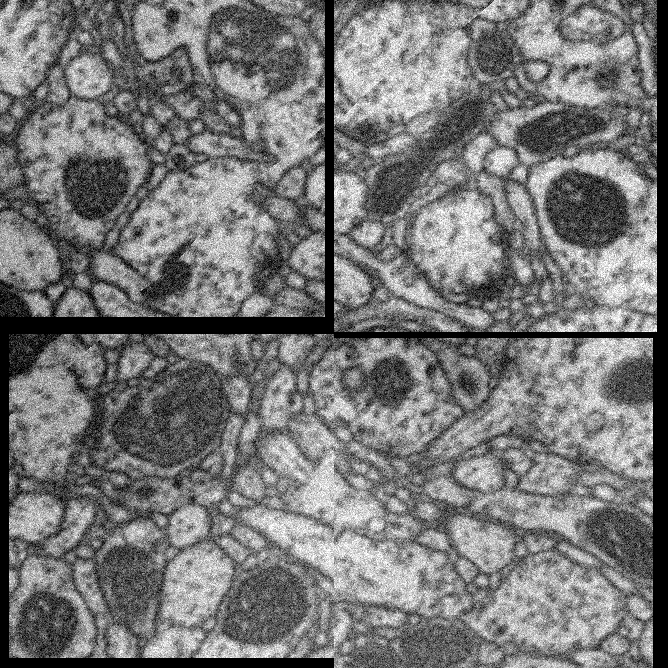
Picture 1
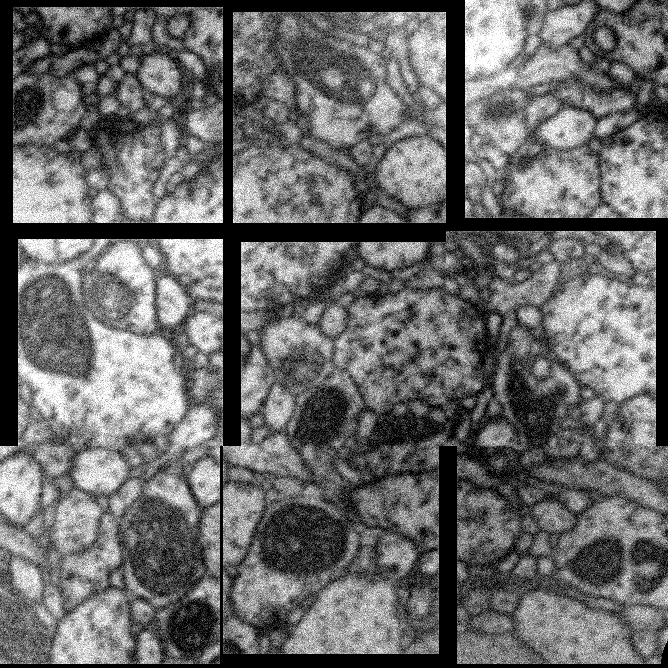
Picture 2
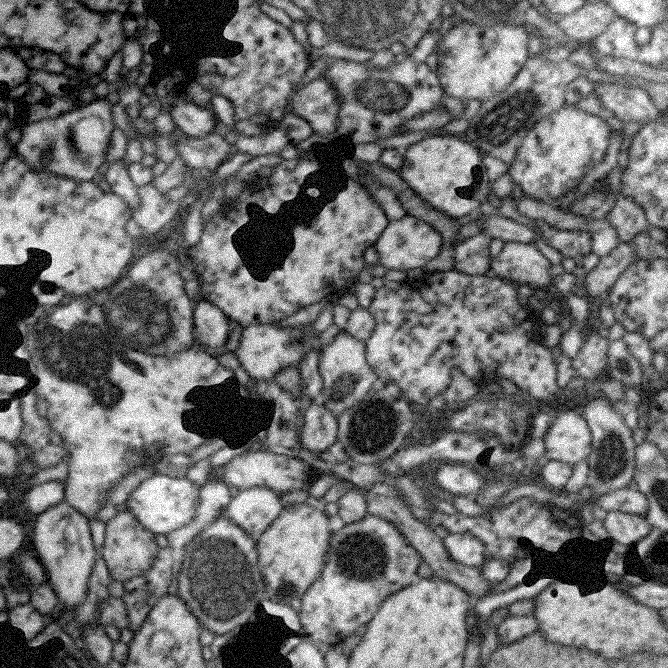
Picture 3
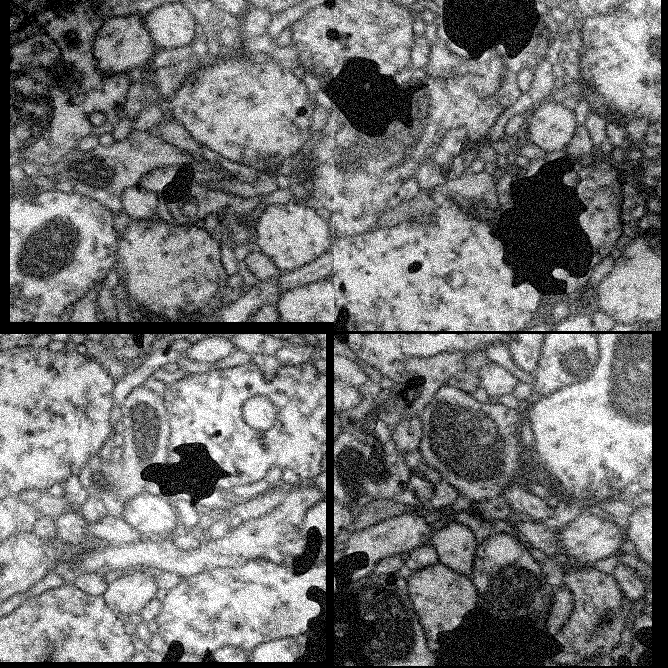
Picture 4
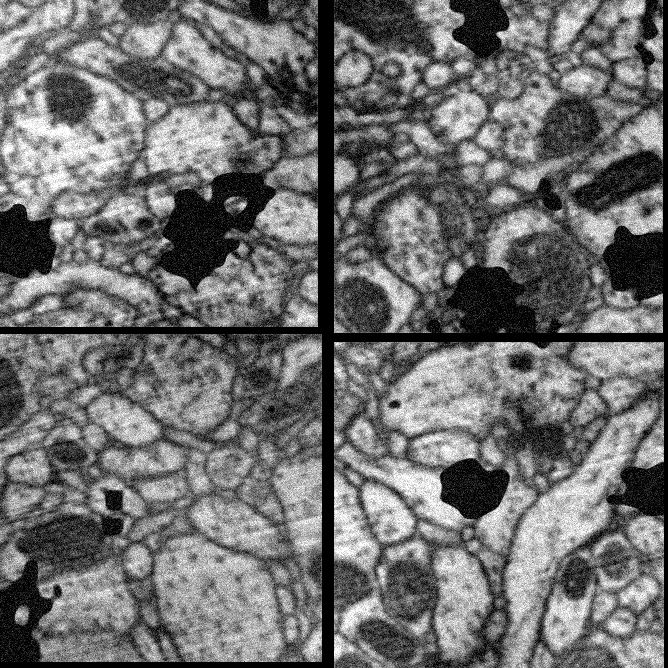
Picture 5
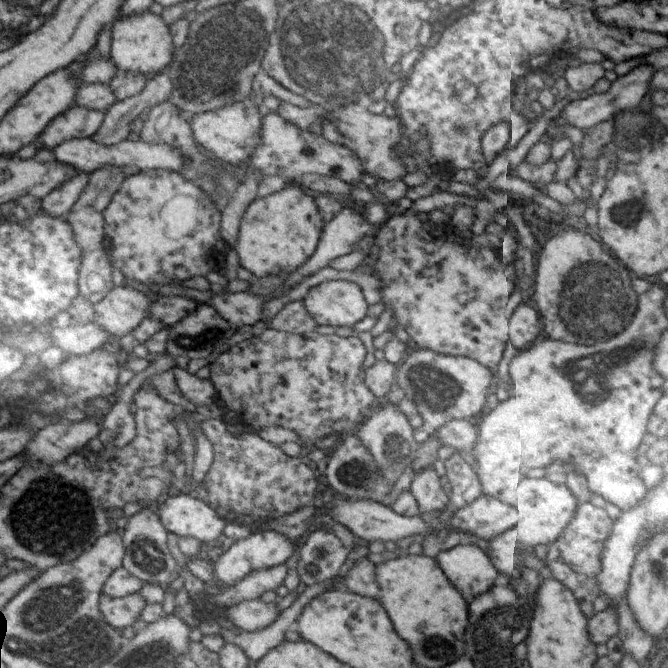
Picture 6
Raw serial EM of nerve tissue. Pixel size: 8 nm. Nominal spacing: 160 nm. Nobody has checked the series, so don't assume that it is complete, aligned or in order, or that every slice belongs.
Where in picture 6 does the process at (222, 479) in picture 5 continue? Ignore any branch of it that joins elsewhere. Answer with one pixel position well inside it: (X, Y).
(321, 556)

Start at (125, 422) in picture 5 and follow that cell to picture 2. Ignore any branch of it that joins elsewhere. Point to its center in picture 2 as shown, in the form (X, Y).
(496, 442)

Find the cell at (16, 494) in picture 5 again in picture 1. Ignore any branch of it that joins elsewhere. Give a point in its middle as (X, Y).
(488, 545)

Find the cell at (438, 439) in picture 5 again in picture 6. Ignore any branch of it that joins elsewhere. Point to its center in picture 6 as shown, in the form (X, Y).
(487, 518)

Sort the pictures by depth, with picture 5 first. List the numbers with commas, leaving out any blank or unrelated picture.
5, 6, 3, 2, 4, 1

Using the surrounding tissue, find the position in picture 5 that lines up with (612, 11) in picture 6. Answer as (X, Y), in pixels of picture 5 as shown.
(558, 9)

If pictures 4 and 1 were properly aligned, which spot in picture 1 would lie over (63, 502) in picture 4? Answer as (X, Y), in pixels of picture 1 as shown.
(555, 465)

